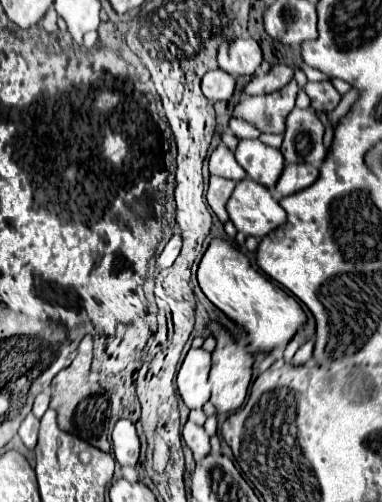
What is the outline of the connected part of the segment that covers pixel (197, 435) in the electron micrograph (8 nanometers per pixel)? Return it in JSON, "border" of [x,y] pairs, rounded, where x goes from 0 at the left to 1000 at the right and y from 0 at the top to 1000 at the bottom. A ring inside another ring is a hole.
{"border":[[[492,837],[476,857],[476,873],[508,900],[508,916],[524,916],[550,900],[550,869],[539,865],[534,849],[518,849],[513,841]]]}

